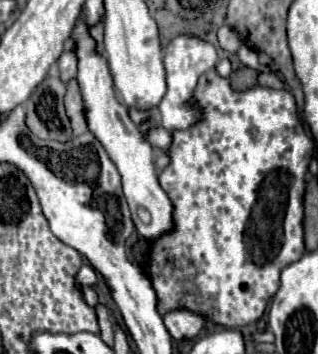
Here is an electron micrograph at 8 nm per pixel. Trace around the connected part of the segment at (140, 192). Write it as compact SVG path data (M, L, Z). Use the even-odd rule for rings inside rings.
M83 19L77 23L73 37L75 43L79 43L79 73L77 73L77 81L83 93L83 101L87 107L87 125L89 131L101 141L101 145L105 147L109 159L117 165L121 179L123 179L123 193L127 197L131 215L133 215L133 223L137 227L137 233L143 235L145 239L153 241L159 239L167 233L171 233L175 229L173 223L173 203L167 197L167 193L161 189L157 177L155 177L155 165L153 165L153 149L151 145L143 139L139 127L129 119L127 115L127 107L121 105L115 97L113 91L113 79L107 67L107 59L103 55L95 53L95 41L91 39L87 27L83 27ZM139 207L143 207L149 213L149 223L145 223L139 217Z

